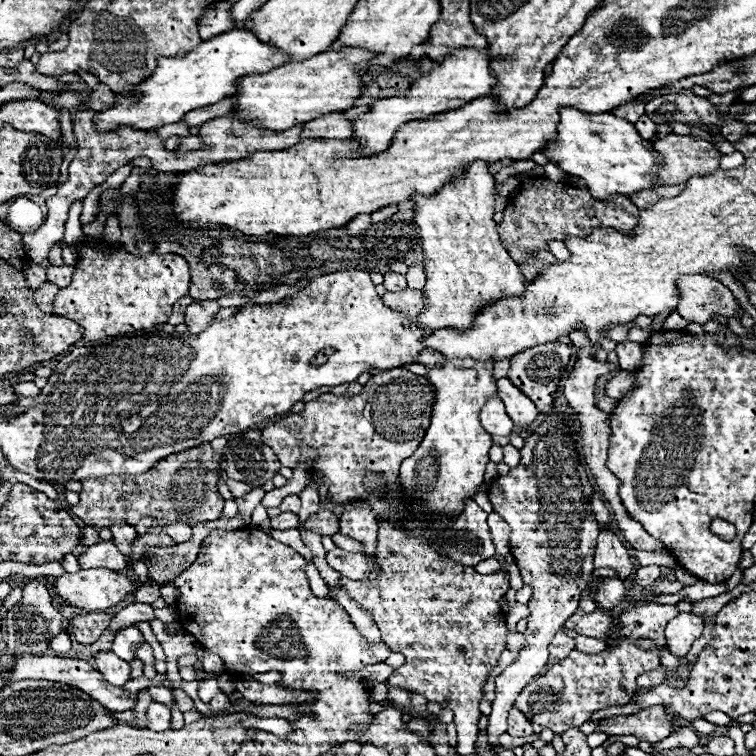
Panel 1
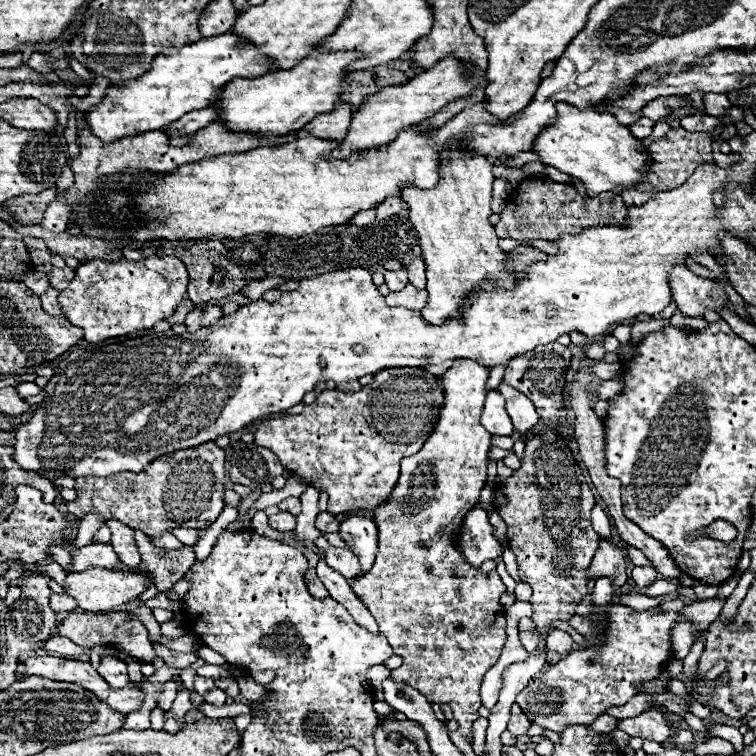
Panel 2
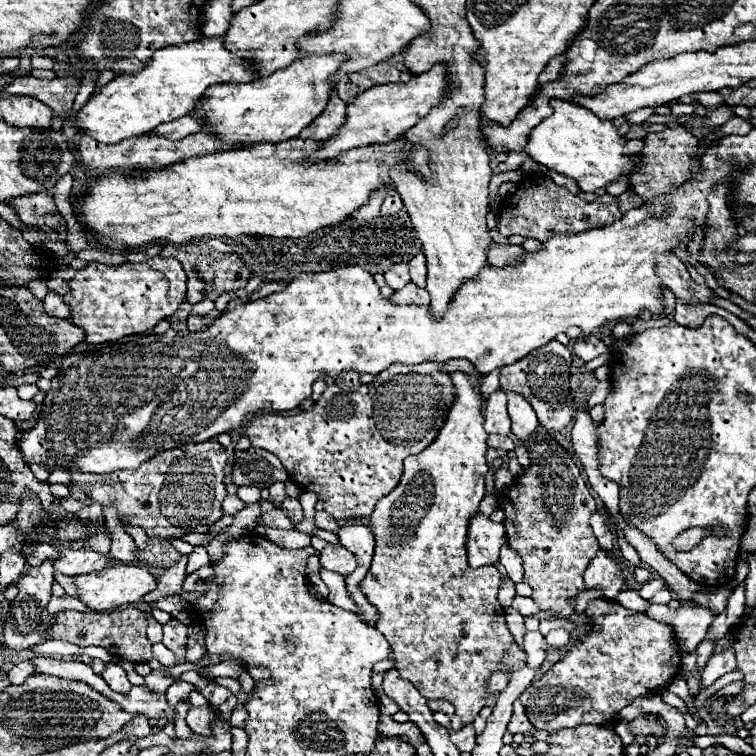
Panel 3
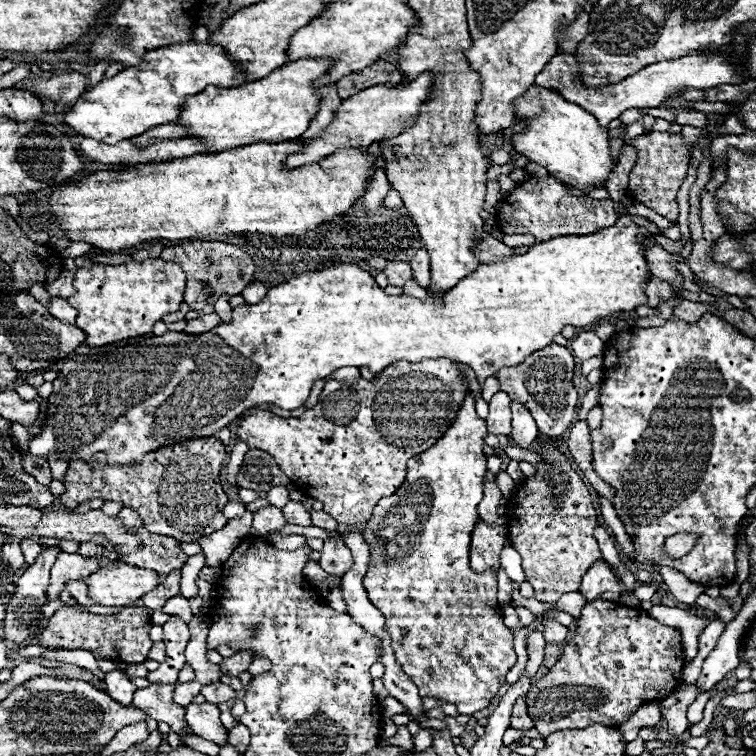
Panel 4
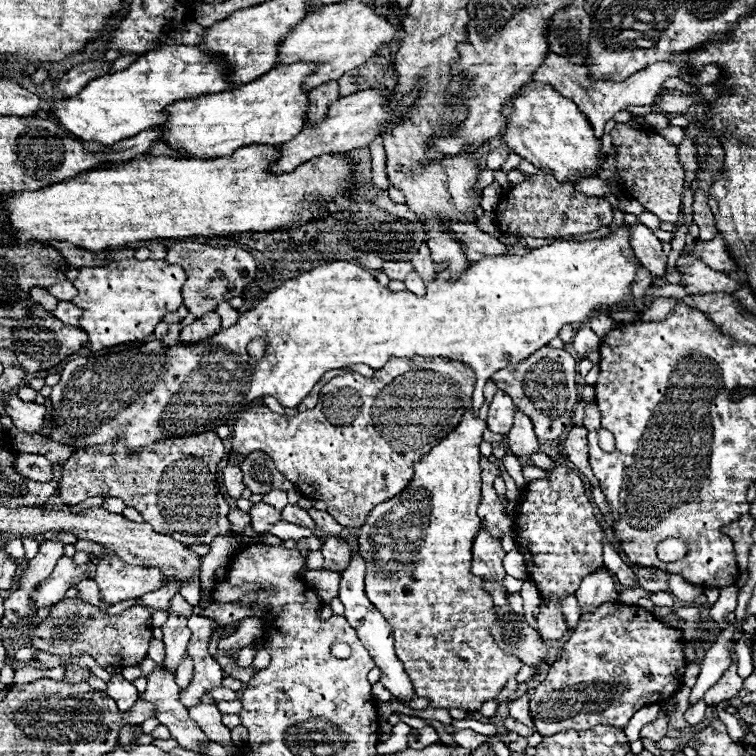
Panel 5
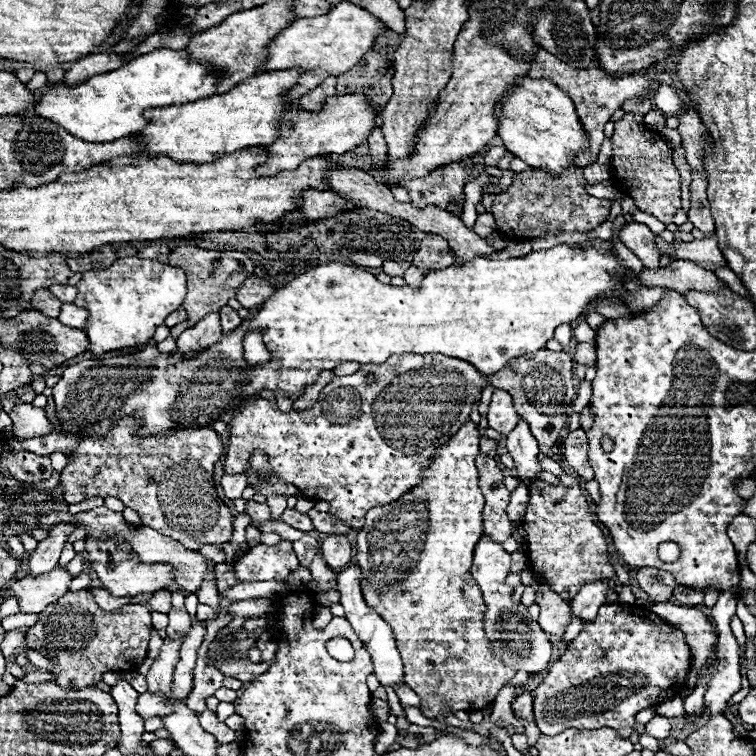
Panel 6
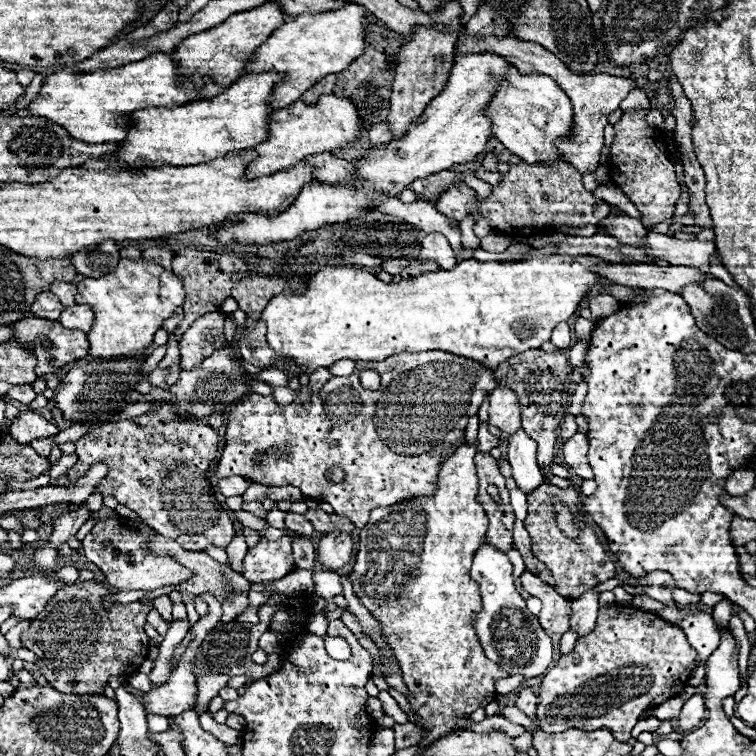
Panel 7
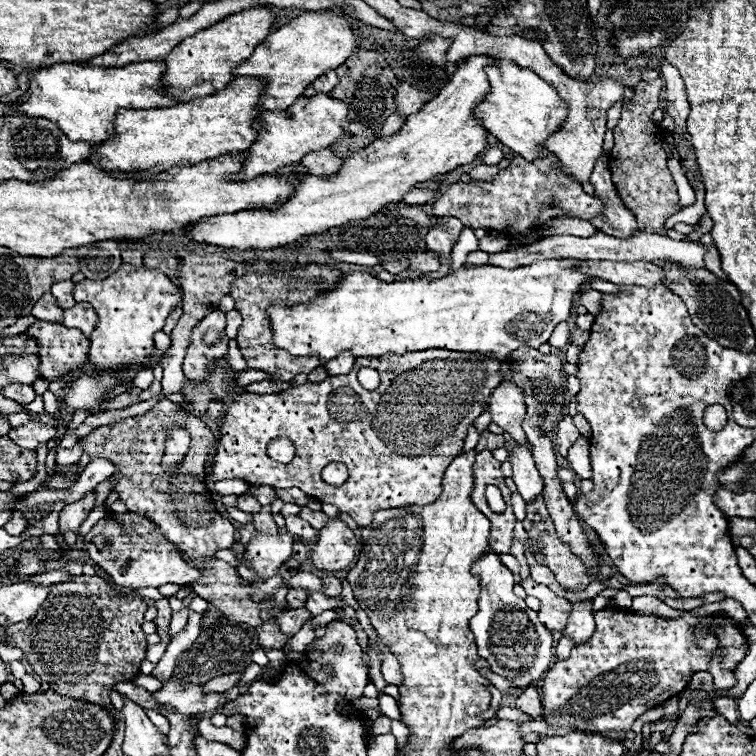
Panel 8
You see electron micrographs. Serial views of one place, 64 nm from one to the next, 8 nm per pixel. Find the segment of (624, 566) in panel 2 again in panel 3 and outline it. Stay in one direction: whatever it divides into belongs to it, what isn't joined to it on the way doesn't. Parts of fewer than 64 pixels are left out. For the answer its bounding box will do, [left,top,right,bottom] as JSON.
[584,550,624,600]

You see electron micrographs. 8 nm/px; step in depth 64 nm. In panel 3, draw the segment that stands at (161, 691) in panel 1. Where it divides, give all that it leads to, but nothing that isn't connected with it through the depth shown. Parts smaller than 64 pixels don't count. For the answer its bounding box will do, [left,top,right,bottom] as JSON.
[166,681,196,706]

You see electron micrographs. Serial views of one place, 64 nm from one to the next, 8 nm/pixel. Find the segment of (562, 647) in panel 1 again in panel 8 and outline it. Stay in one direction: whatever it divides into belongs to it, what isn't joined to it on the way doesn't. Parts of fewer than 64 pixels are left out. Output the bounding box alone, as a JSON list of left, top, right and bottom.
[522,577,572,630]

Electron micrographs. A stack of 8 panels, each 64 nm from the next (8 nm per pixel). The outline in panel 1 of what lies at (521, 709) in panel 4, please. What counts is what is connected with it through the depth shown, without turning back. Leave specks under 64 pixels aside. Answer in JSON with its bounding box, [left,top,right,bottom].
[508,708,534,736]

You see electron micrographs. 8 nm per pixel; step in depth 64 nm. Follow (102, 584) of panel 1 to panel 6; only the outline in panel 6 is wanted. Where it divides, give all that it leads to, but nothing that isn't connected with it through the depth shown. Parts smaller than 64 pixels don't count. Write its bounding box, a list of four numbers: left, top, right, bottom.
[86,538,174,598]

